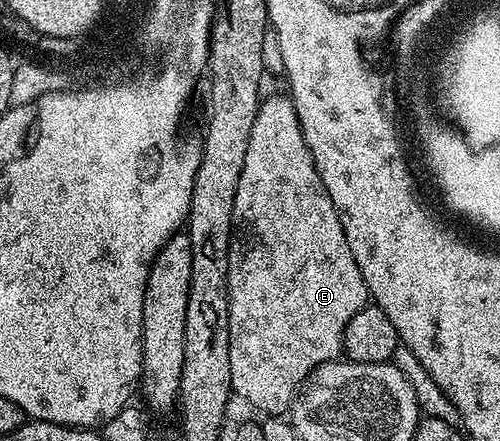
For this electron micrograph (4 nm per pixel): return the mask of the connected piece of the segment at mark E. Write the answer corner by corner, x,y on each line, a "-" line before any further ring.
289,97
270,98
259,105
256,120
252,124
252,136
248,136
248,153
244,155
244,172
240,172
240,184
236,184
236,200
232,212
232,232
228,252
228,364
230,365
230,388
250,406
263,410
266,416
282,416
293,407
300,387
314,373
314,369
325,362
335,361
343,353
345,328
352,316
368,305
366,281
348,248
340,216
316,172
316,164
304,144
304,132
296,116
296,108

